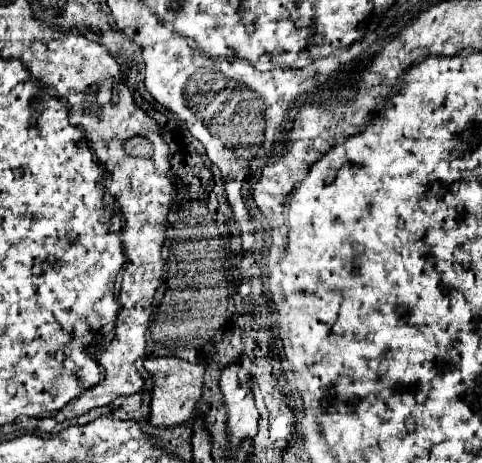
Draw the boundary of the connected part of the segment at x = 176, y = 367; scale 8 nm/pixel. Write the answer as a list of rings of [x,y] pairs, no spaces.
[[[152,358],[152,360],[144,360],[144,368],[154,378],[152,402],[150,402],[150,424],[160,428],[172,428],[192,420],[196,402],[200,400],[202,394],[204,364],[190,364],[180,358]]]

